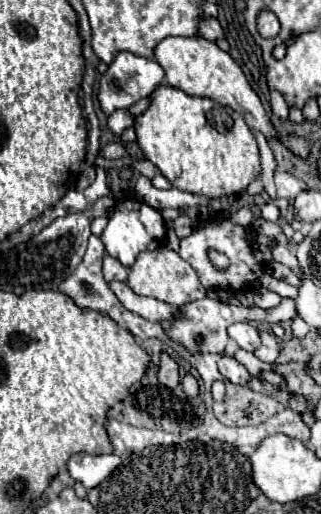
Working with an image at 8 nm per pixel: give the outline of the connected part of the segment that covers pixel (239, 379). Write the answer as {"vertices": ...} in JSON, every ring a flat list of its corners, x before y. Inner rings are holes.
{"vertices":[[223,355,221,359,219,359,219,371,221,371,221,375,225,377,225,379,229,379,231,383,237,383,237,385,245,385,247,381,249,381,249,373,247,373,247,369,237,361,237,359,233,359,233,357,227,357,227,355]]}

